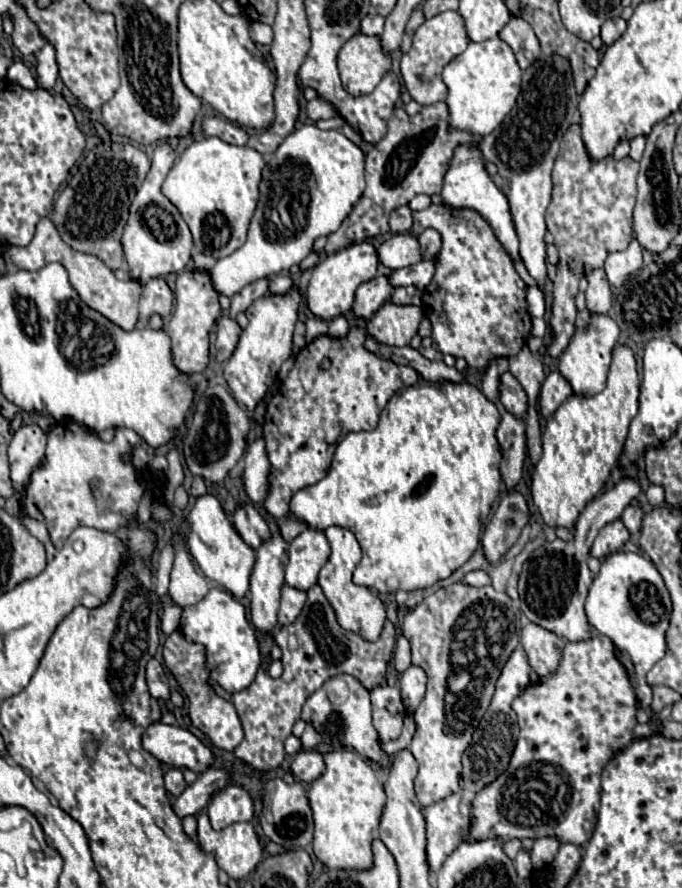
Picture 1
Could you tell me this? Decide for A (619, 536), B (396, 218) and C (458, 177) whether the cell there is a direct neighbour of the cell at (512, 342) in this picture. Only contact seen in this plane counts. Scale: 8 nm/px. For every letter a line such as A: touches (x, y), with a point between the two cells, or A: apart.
A: apart
B: touches (412, 221)
C: touches (488, 222)

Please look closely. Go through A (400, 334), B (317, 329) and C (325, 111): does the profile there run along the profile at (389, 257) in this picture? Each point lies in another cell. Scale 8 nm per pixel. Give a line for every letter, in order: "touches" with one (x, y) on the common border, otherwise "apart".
A: apart
B: apart
C: apart

